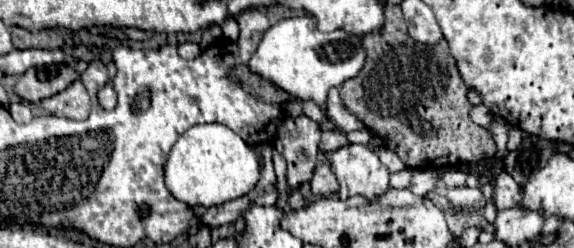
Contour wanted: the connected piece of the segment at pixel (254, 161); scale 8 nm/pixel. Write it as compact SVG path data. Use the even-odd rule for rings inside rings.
M198 124L188 128L172 146L164 166L164 180L170 194L188 206L220 206L248 194L260 178L260 164L254 148L224 124Z

